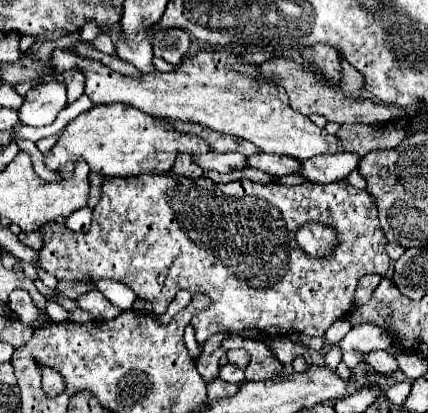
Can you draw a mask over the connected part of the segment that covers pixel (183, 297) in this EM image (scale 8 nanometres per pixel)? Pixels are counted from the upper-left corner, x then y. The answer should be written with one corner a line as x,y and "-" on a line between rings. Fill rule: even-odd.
179,290
177,292
177,296
175,296
175,300
169,304
169,308
167,308
167,312
165,314
161,314
161,316
155,316
159,322
163,322
163,324
167,324
179,310
183,310
185,306
187,306
187,302
191,302
191,294
187,292
187,290

